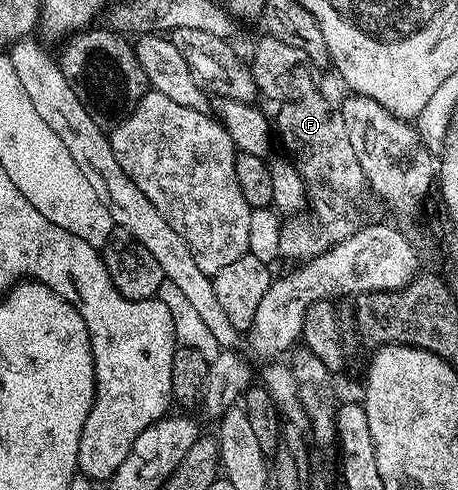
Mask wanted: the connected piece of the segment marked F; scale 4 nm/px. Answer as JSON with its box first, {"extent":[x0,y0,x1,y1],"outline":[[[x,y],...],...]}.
{"extent":[277,94,367,260],"outline":[[[305,94],[288,102],[278,112],[277,122],[281,125],[281,138],[286,148],[297,153],[297,173],[309,189],[307,202],[313,205],[317,226],[309,222],[282,221],[278,252],[282,259],[308,260],[318,258],[362,225],[361,197],[367,194],[367,183],[363,168],[359,168],[359,156],[355,156],[355,148],[351,148],[340,109],[321,94]]]}

